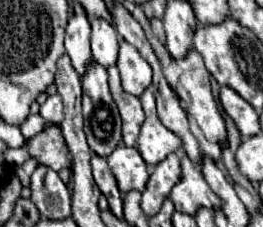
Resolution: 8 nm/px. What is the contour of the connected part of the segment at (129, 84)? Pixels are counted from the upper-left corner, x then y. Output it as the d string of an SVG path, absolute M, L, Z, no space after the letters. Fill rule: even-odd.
M120 39L120 55L118 55L118 71L122 77L122 87L126 93L140 97L144 89L152 83L150 65L138 55L136 47Z

